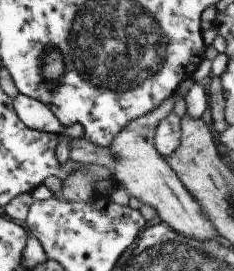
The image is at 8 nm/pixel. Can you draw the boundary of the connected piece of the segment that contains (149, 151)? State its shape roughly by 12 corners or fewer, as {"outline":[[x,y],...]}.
{"outline":[[174,95],[108,145],[111,178],[181,235],[215,240],[212,223],[154,146]]}

